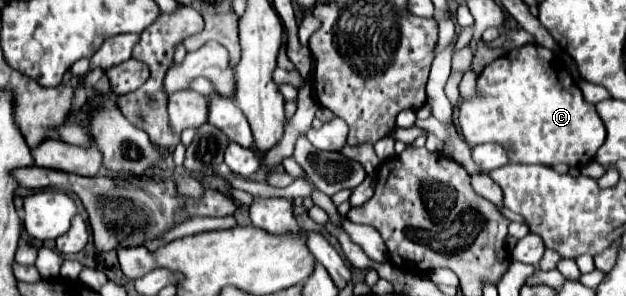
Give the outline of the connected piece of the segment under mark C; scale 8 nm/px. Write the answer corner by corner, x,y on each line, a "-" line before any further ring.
531,43
505,53
503,57
489,63
477,77
477,95
459,101
457,125
461,137
469,147
483,143
497,143
505,147
509,163
539,163
539,165
559,165
567,163
571,167
583,167
593,161
597,149
605,141
605,125
595,111
595,105
587,103
581,89
575,85
567,67
561,65
553,51

